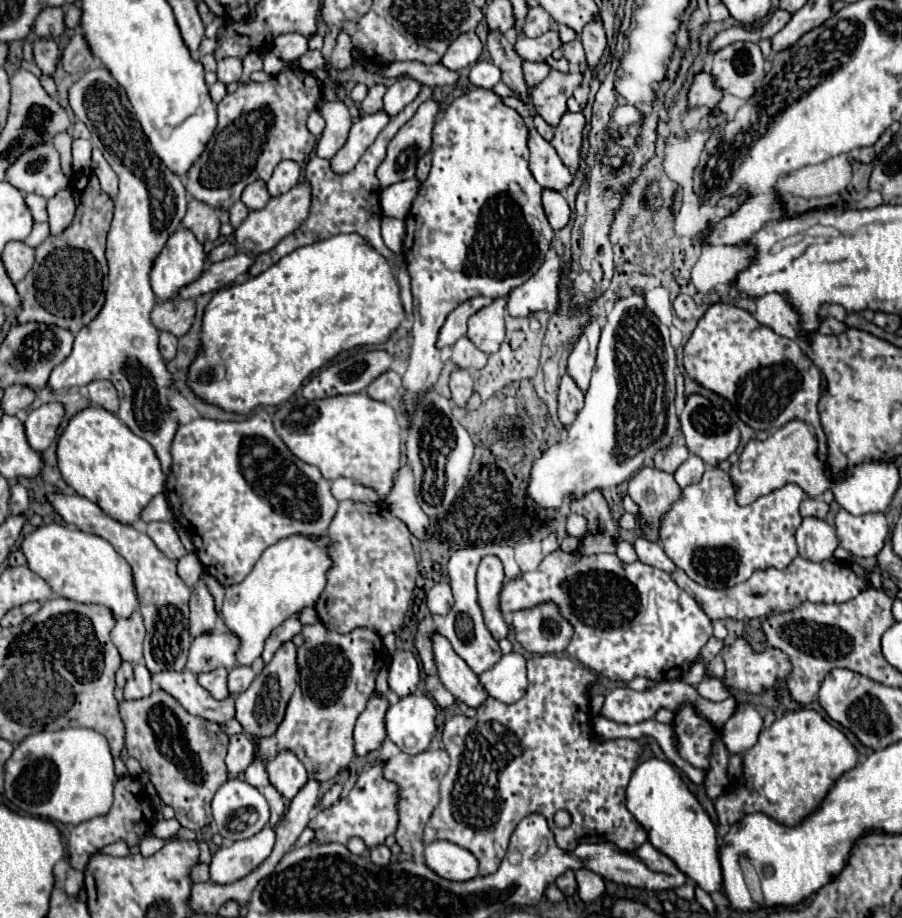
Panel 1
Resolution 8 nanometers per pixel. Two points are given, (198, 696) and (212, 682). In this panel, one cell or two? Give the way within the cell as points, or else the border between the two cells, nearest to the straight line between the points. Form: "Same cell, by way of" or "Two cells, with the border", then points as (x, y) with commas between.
Two cells, with the border (197, 674), (198, 683), (214, 699), (224, 700), (231, 694)

